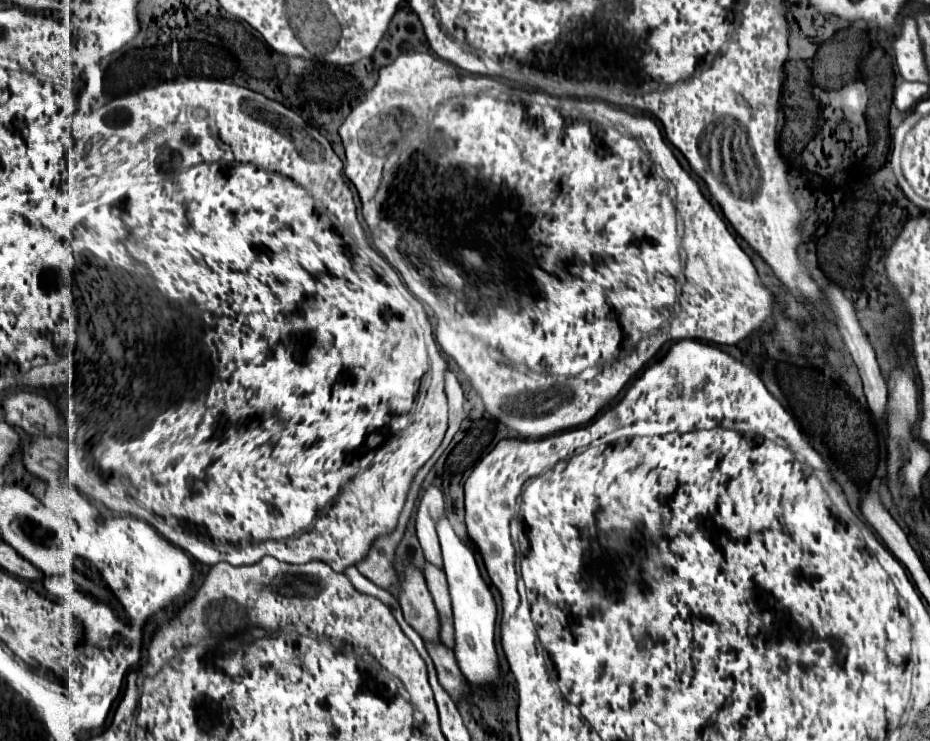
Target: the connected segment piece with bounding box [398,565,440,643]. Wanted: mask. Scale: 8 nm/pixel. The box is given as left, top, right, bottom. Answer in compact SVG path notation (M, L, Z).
M412 565L406 567L406 579L400 585L398 601L408 625L412 625L422 639L438 643L440 617L436 615L436 607L432 603L432 595L424 583L422 573Z

